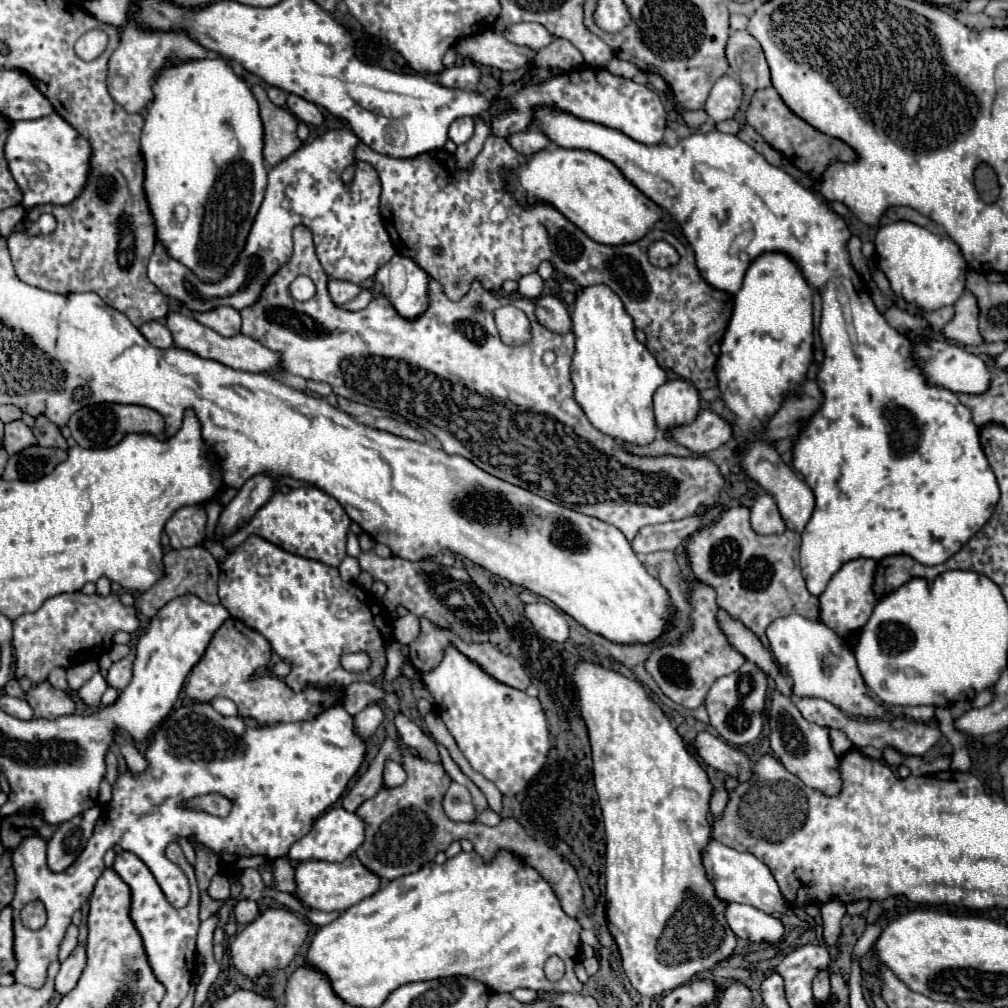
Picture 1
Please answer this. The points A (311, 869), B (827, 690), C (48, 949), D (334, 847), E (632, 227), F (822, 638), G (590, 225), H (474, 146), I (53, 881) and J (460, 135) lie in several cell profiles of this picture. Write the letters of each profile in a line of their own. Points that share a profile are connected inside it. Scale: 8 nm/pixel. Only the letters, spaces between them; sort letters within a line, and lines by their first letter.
A
B F
C I
D
E G
H
J

